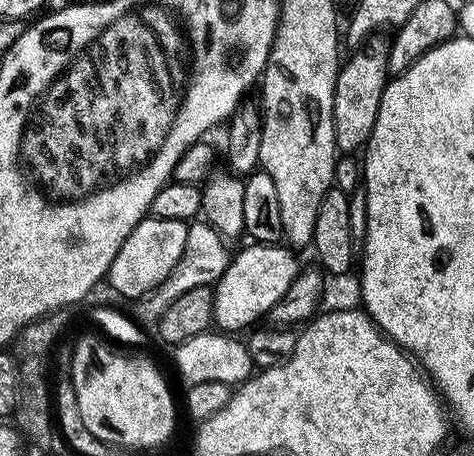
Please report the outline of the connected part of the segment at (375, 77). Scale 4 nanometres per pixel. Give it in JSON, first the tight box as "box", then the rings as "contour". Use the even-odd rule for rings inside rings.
{"box":[333,35,391,155],"contour":[[[374,35],[356,51],[348,54],[347,60],[337,72],[335,99],[333,100],[333,126],[335,143],[345,155],[353,155],[364,150],[371,139],[375,119],[383,99],[383,91],[391,80],[389,72],[389,45],[381,35]],[[358,149],[358,151],[356,150]]]}

